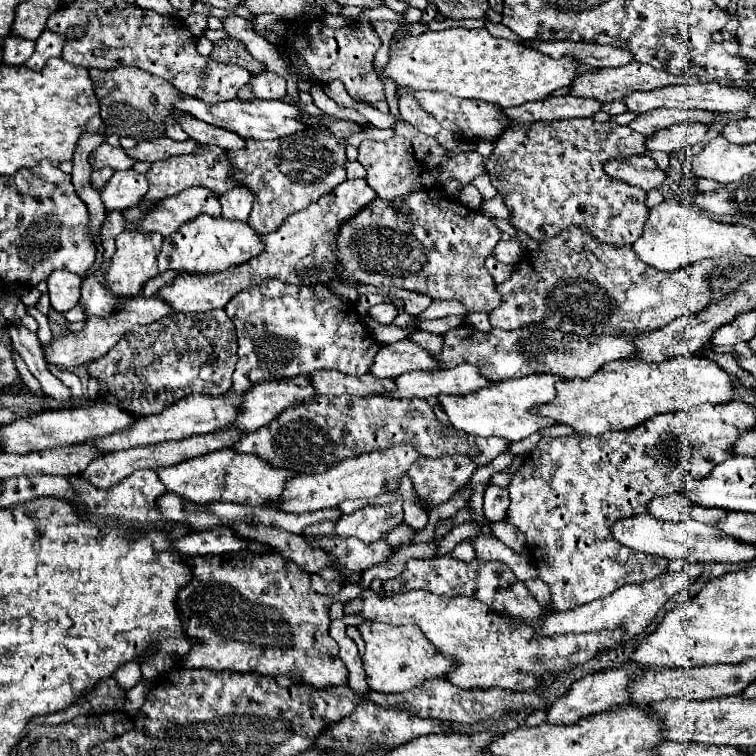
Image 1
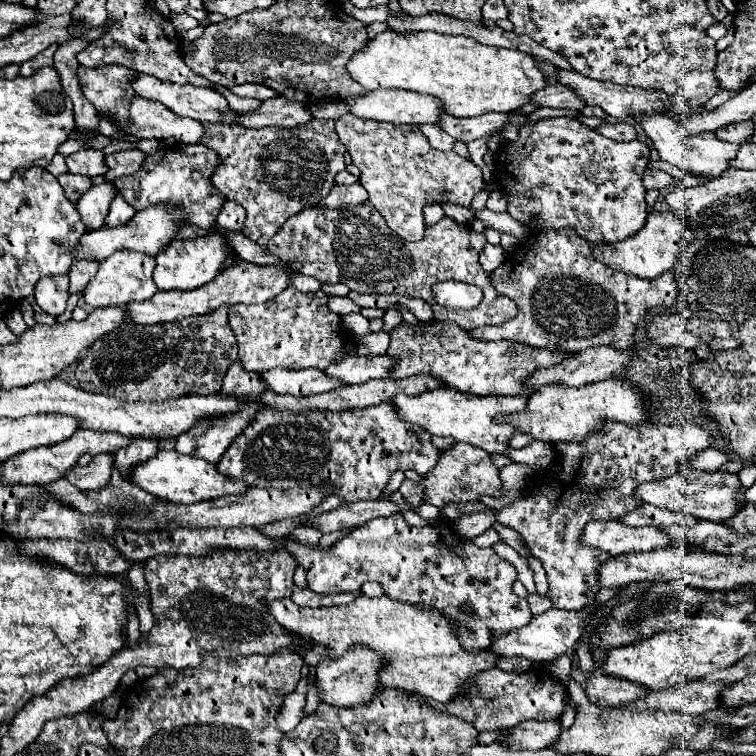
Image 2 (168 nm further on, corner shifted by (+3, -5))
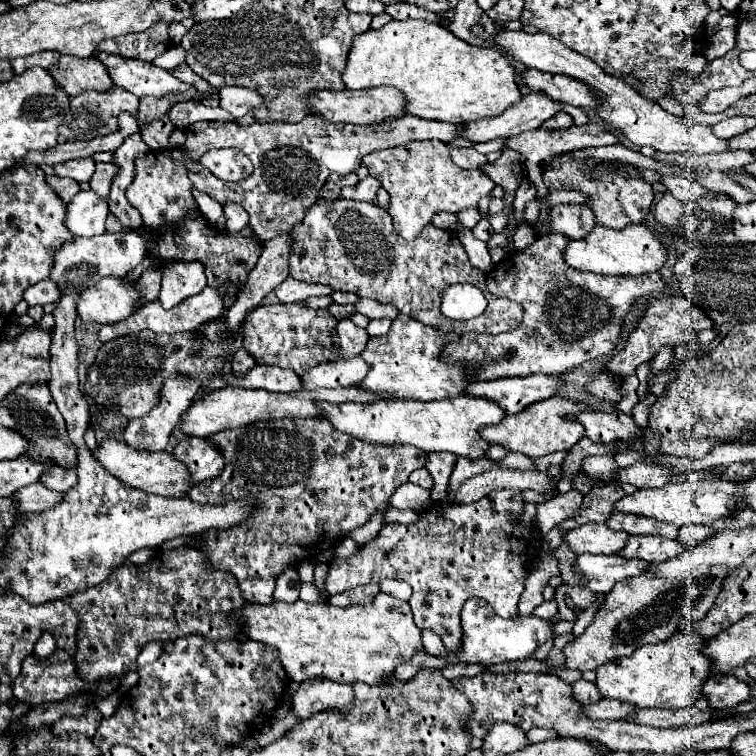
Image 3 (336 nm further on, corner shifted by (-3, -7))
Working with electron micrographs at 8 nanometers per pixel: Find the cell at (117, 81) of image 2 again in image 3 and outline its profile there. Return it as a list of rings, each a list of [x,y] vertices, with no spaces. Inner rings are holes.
[[[61,55],[59,63],[47,71],[69,97],[87,89],[109,91],[113,87],[113,81],[109,79],[107,69],[95,57],[81,59],[81,57]]]

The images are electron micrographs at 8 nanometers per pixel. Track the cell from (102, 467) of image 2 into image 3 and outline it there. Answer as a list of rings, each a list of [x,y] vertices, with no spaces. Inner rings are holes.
[[[51,465],[43,473],[43,479],[39,479],[39,483],[43,483],[47,489],[61,491],[61,493],[71,489],[75,485],[75,481],[77,481],[75,469],[63,469],[63,467],[57,467],[57,465]]]

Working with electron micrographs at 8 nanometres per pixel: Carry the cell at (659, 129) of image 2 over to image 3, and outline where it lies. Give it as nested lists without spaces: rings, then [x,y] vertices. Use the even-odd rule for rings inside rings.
[[[503,29],[501,33],[495,35],[495,45],[505,51],[505,55],[511,61],[517,61],[525,67],[539,69],[545,73],[559,73],[573,77],[585,85],[589,85],[595,93],[601,93],[599,105],[597,105],[597,115],[619,135],[627,137],[635,145],[649,145],[655,151],[663,153],[717,153],[717,151],[727,151],[727,141],[719,139],[713,135],[711,127],[699,125],[693,119],[671,115],[669,111],[661,109],[657,103],[651,103],[649,99],[643,99],[633,87],[627,83],[619,81],[613,75],[607,75],[601,67],[595,65],[595,61],[571,51],[567,45],[559,43],[557,39],[549,37],[547,33],[525,33],[525,31],[509,31]]]

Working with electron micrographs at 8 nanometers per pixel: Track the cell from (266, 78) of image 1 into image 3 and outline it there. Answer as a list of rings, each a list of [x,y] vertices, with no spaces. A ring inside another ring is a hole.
[[[223,87],[219,91],[219,107],[231,113],[235,119],[249,113],[253,107],[259,107],[263,97],[257,91],[247,91],[245,87]]]

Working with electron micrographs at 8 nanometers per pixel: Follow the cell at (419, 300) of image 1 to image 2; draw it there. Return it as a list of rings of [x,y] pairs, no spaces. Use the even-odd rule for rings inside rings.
[[[387,309],[385,315],[383,315],[383,321],[385,321],[383,331],[391,331],[395,325],[399,325],[403,321],[403,315],[399,311],[395,311],[395,309]]]

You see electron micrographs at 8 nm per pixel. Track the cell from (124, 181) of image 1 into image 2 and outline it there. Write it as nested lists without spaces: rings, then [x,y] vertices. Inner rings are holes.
[[[101,183],[93,185],[79,201],[77,201],[77,211],[83,219],[83,223],[91,229],[103,227],[103,219],[109,213],[109,205],[113,201],[113,193],[119,193],[115,183]]]

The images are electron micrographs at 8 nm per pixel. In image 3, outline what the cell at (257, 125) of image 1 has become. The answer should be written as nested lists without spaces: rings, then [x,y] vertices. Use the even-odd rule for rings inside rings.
[[[99,53],[97,59],[107,67],[107,73],[117,87],[131,91],[137,97],[163,97],[165,93],[183,93],[191,89],[191,85],[177,81],[169,71],[147,61],[123,59],[123,55],[113,53]]]

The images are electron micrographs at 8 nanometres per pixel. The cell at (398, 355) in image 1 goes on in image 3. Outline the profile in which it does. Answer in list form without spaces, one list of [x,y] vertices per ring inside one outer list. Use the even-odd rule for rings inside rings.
[[[359,355],[331,363],[319,363],[303,373],[303,389],[353,387],[367,375],[367,369],[369,365]]]

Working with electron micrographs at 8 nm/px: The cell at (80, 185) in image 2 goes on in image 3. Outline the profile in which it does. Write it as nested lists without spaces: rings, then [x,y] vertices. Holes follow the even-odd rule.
[[[51,175],[47,177],[47,185],[61,197],[61,201],[71,201],[73,195],[79,191],[79,183],[75,183],[73,179],[67,179],[67,177],[57,177],[57,175]]]

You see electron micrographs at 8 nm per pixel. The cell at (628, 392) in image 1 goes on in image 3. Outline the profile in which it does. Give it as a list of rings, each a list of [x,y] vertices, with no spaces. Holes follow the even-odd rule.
[[[549,397],[539,403],[533,403],[531,407],[523,409],[515,415],[505,415],[499,425],[489,425],[479,431],[483,439],[487,439],[491,445],[501,445],[511,453],[523,453],[531,459],[549,455],[553,451],[567,451],[571,449],[581,437],[583,437],[583,425],[577,421],[565,419],[567,413],[579,413],[583,409],[581,403],[573,403],[569,399],[561,397]]]

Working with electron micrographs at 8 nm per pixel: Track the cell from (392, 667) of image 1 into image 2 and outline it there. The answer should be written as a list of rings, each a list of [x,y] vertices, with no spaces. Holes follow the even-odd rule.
[[[353,645],[349,653],[343,653],[337,661],[325,661],[317,665],[317,679],[319,679],[319,699],[323,703],[335,705],[335,707],[357,707],[365,701],[369,703],[379,689],[377,673],[381,673],[381,665],[385,665],[385,659],[381,653],[373,653],[373,649],[365,649],[365,645]]]

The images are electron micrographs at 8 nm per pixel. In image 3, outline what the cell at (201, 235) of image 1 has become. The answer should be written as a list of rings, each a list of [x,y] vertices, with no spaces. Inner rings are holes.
[[[179,261],[161,267],[163,283],[159,301],[165,309],[179,305],[183,299],[193,297],[201,289],[205,289],[205,267],[199,261]]]

